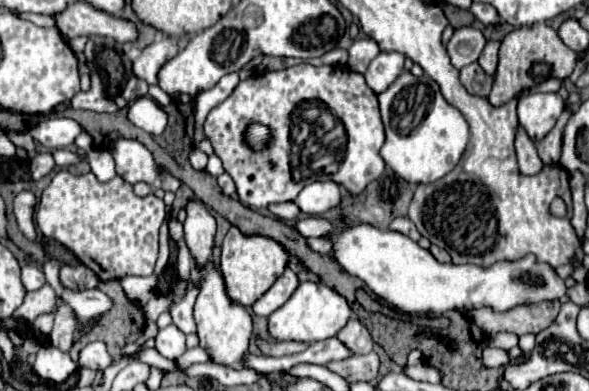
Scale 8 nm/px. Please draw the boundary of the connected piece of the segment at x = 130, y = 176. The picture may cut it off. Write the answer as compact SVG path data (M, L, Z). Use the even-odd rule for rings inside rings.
M117 138L113 142L111 154L115 158L117 174L123 176L127 182L151 184L157 178L153 154L141 142L129 138Z

